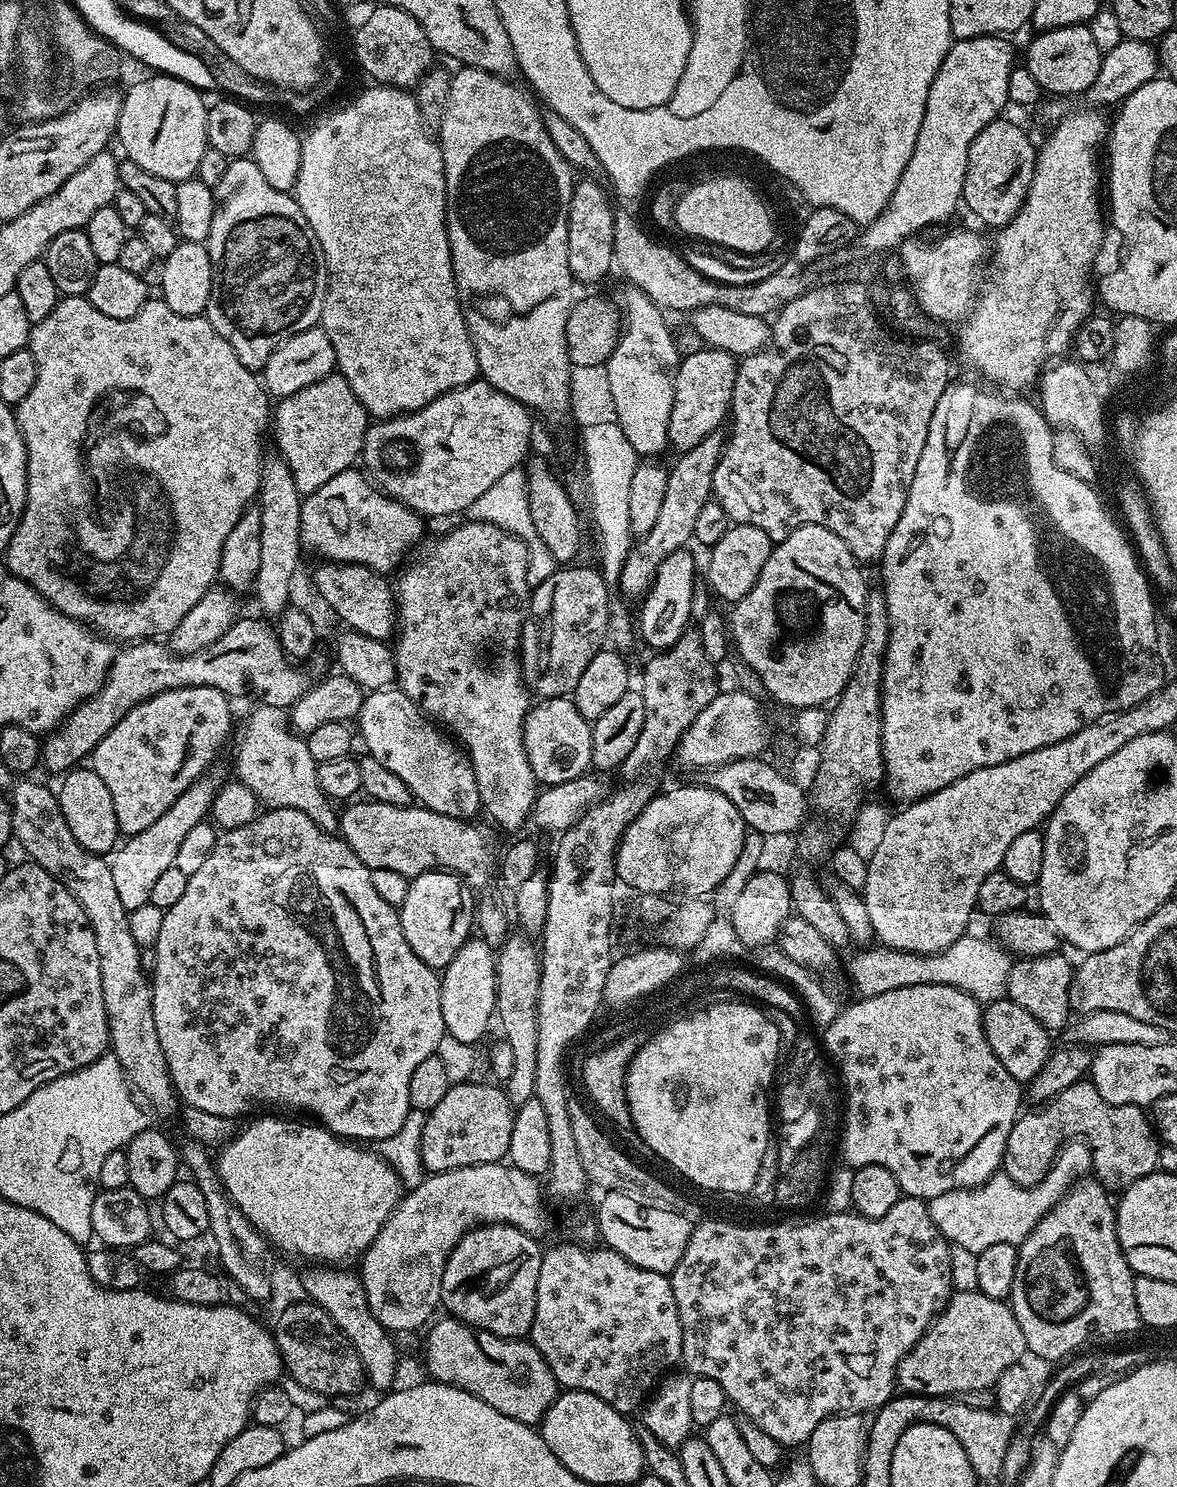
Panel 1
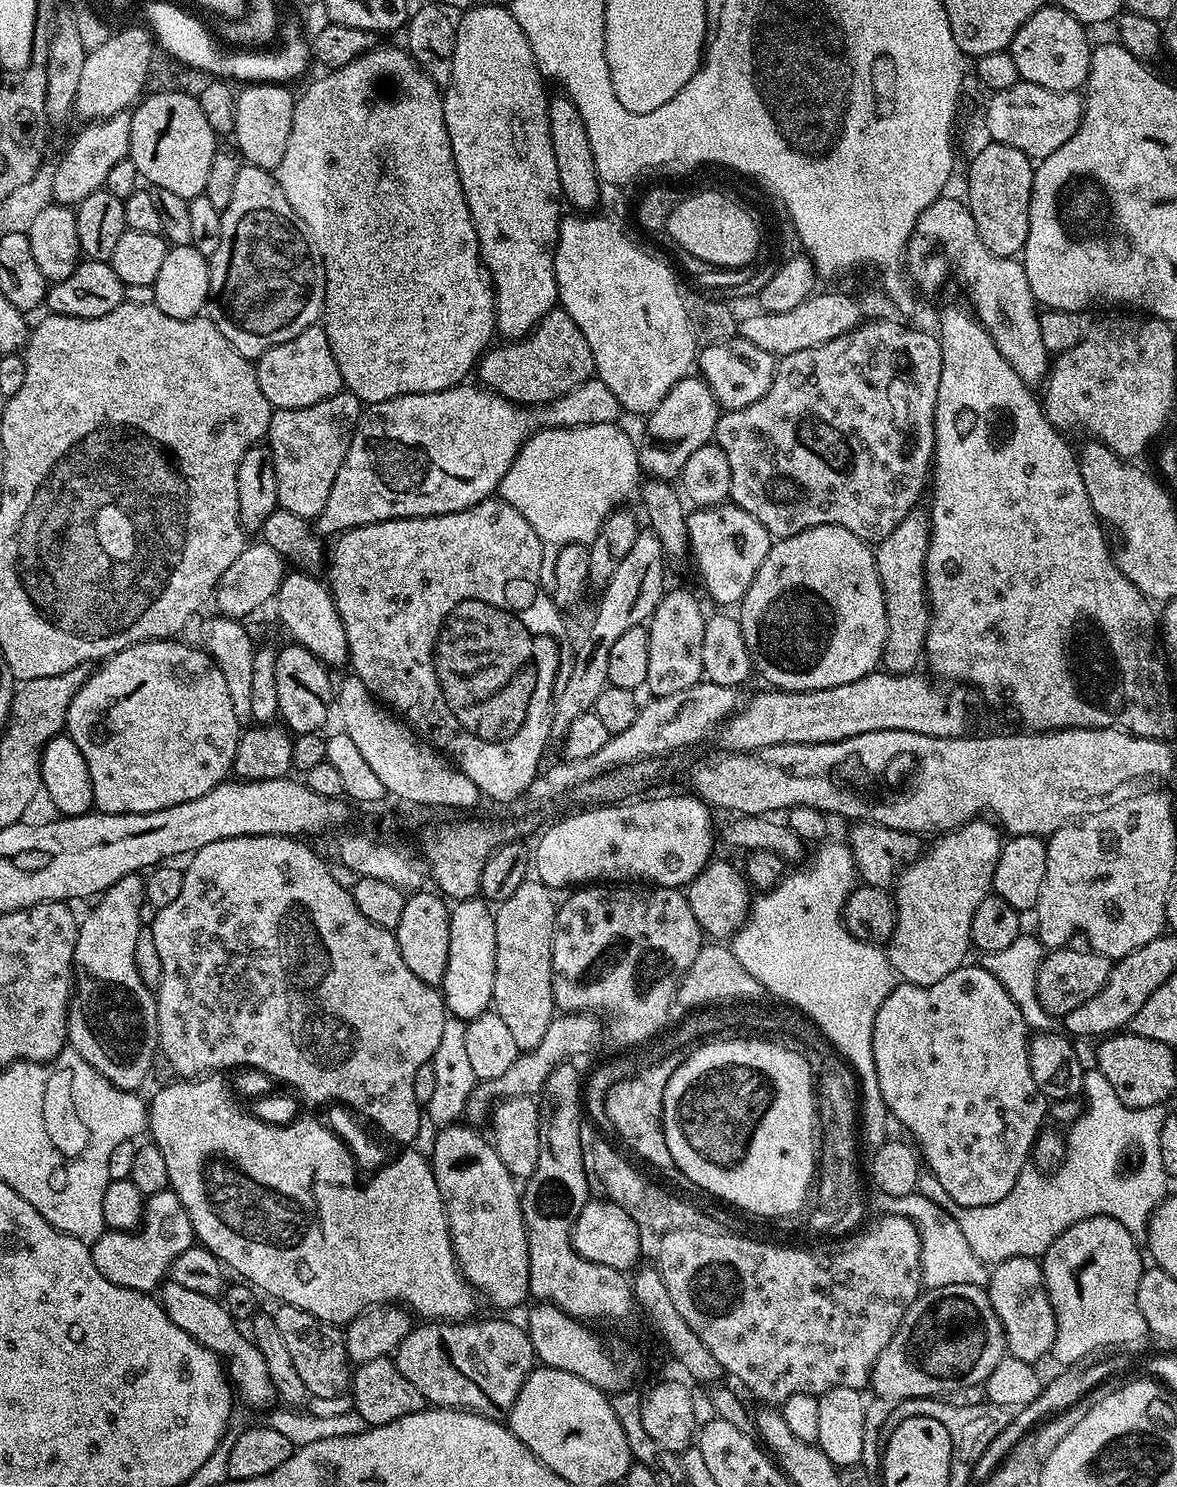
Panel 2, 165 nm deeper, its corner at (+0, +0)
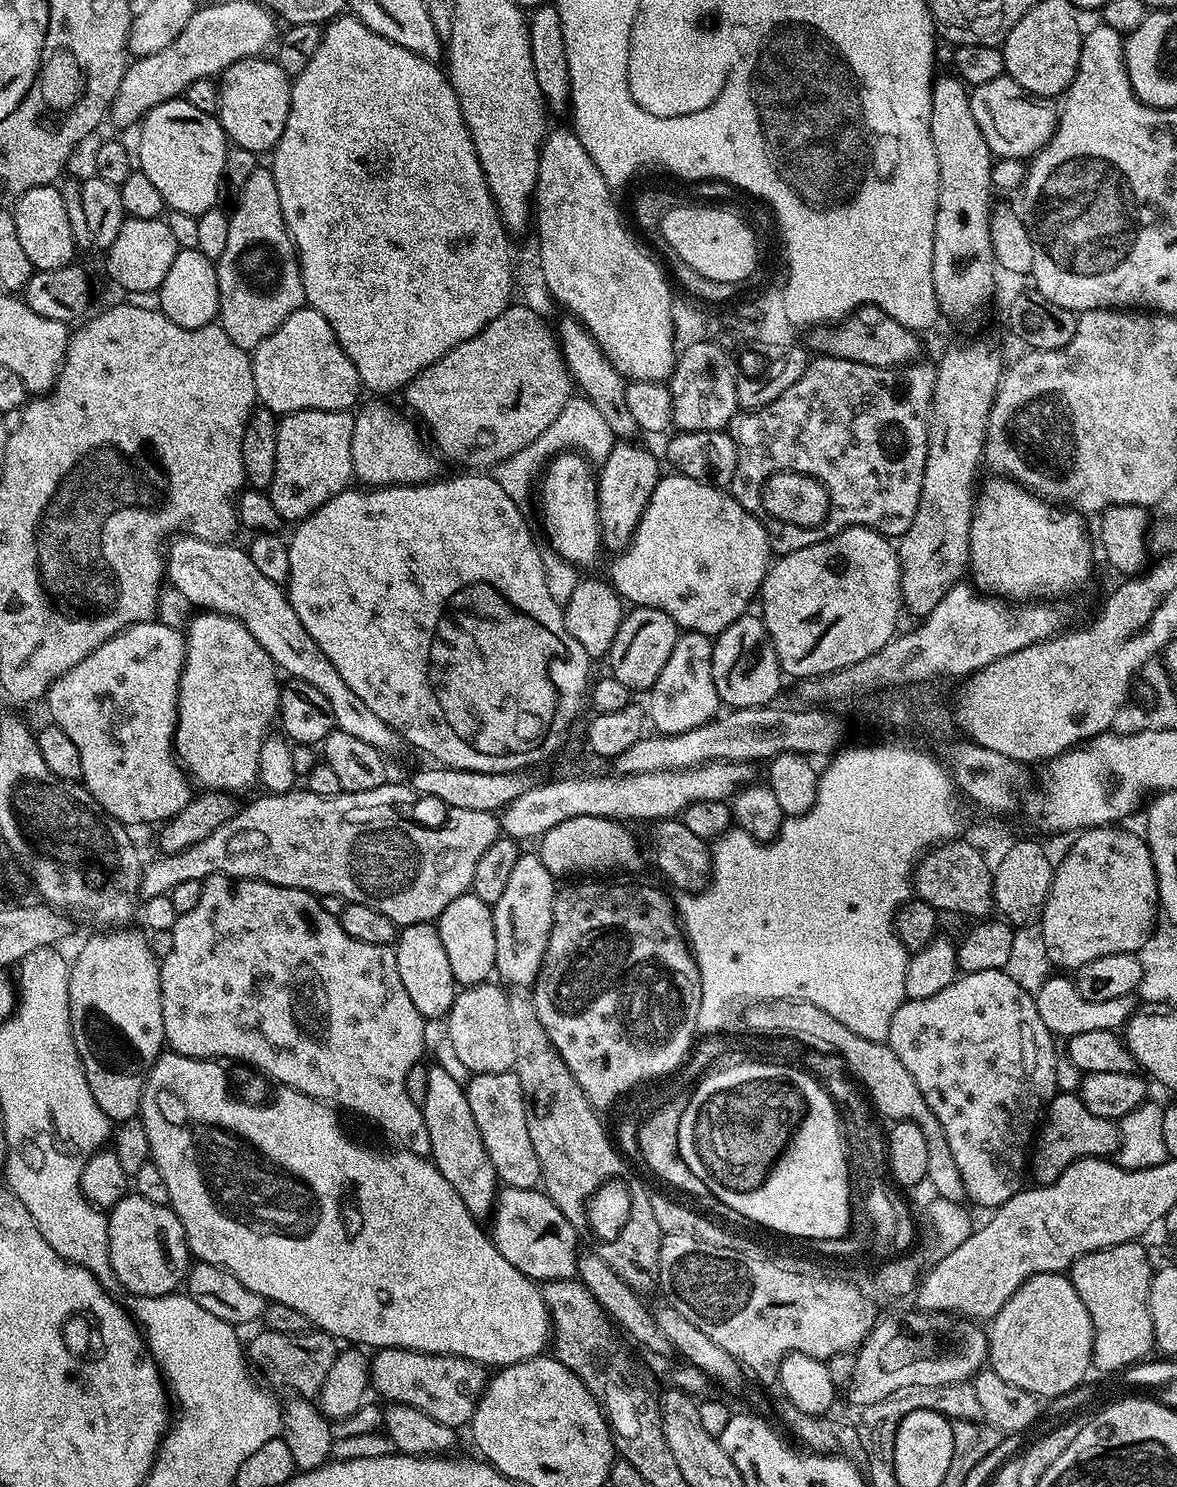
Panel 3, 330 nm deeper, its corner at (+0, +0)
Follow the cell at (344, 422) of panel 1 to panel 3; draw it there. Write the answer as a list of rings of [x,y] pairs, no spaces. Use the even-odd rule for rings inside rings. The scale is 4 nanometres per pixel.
[[[302,410],[290,412],[279,417],[278,430],[278,458],[272,484],[266,489],[266,494],[272,499],[274,510],[278,510],[281,521],[299,522],[306,516],[330,502],[330,498],[349,487],[348,480],[353,479],[352,455],[350,442],[354,438],[355,415],[351,411],[327,412],[326,410]]]

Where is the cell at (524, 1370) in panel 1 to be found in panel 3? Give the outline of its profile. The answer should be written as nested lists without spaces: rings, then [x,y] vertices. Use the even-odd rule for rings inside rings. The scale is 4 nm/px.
[[[382,1348],[370,1360],[370,1384],[380,1396],[385,1396],[385,1401],[393,1404],[409,1404],[434,1418],[439,1424],[447,1428],[459,1429],[460,1424],[467,1425],[476,1407],[485,1395],[486,1385],[490,1376],[484,1372],[485,1365],[476,1364],[461,1356],[443,1356],[433,1352],[417,1352],[414,1348]]]

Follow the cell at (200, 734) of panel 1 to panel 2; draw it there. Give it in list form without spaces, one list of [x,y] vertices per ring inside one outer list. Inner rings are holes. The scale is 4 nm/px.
[[[176,638],[167,640],[144,640],[141,644],[116,652],[99,665],[100,668],[89,675],[88,681],[76,691],[68,707],[66,734],[82,750],[82,758],[86,758],[86,766],[90,770],[90,782],[94,790],[92,803],[95,811],[106,814],[146,814],[154,810],[166,810],[170,806],[178,806],[182,802],[190,802],[194,798],[202,798],[214,786],[225,783],[226,777],[233,771],[236,747],[242,733],[242,725],[234,714],[234,705],[230,700],[229,687],[223,672],[203,647],[191,648],[188,644],[179,644]]]

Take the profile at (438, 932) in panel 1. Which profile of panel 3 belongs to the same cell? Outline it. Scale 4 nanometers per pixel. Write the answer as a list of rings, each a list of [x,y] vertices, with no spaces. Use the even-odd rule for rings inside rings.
[[[432,922],[403,925],[394,947],[398,958],[398,975],[402,977],[402,986],[406,986],[406,994],[410,994],[410,1002],[414,1002],[414,1006],[418,1006],[426,1018],[447,1017],[456,1003],[458,985],[450,970],[450,958],[446,958],[446,946],[442,946],[439,927]]]

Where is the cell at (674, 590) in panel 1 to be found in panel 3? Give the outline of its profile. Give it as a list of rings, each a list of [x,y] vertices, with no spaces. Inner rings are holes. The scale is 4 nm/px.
[[[684,630],[677,635],[670,656],[666,658],[666,666],[662,666],[662,674],[658,674],[654,686],[646,692],[646,716],[658,730],[687,730],[709,723],[710,716],[696,711],[706,707],[708,699],[716,696],[712,673],[713,643],[713,637],[701,632]]]

